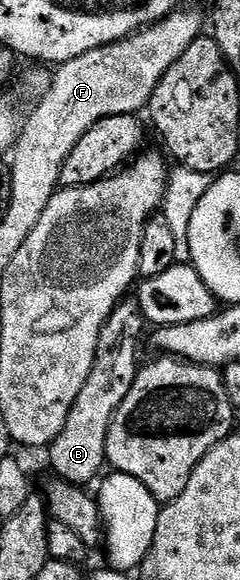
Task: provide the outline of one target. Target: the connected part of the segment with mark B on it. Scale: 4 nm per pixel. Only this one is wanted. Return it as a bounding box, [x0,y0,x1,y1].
[47,300,145,487]

